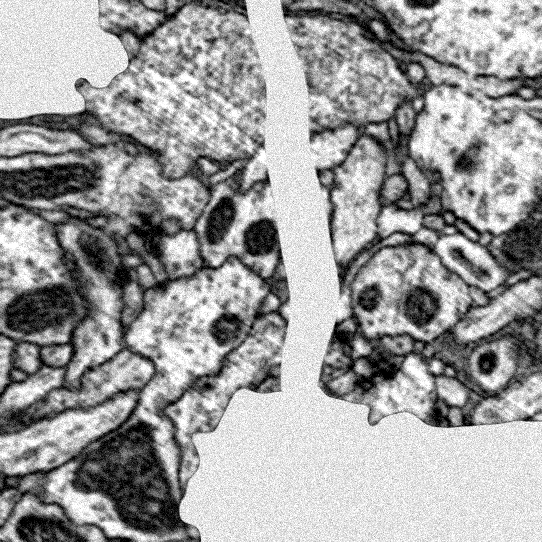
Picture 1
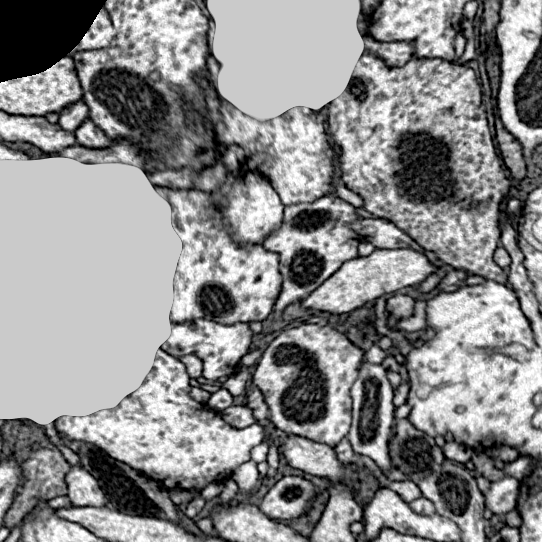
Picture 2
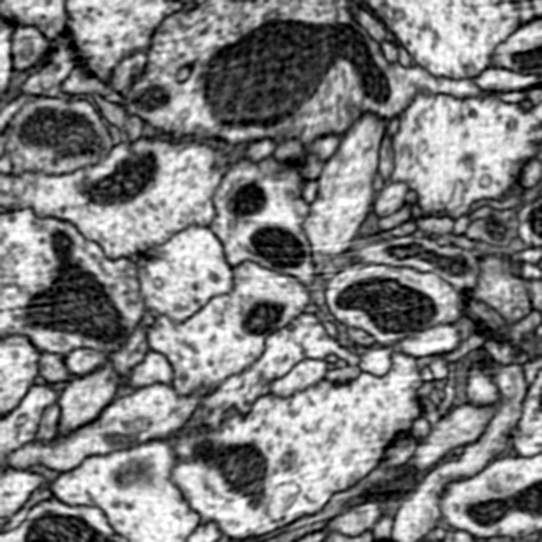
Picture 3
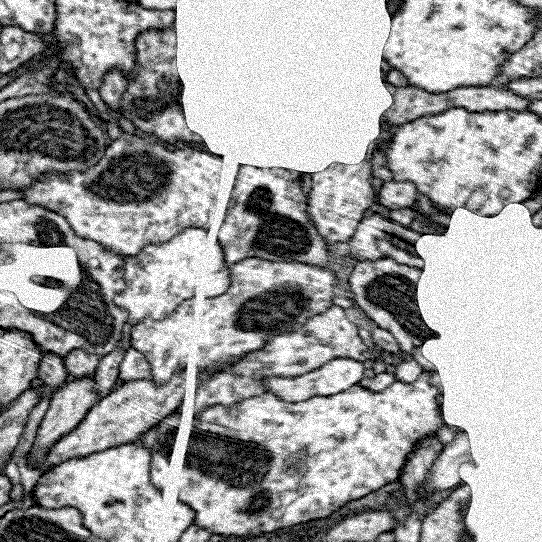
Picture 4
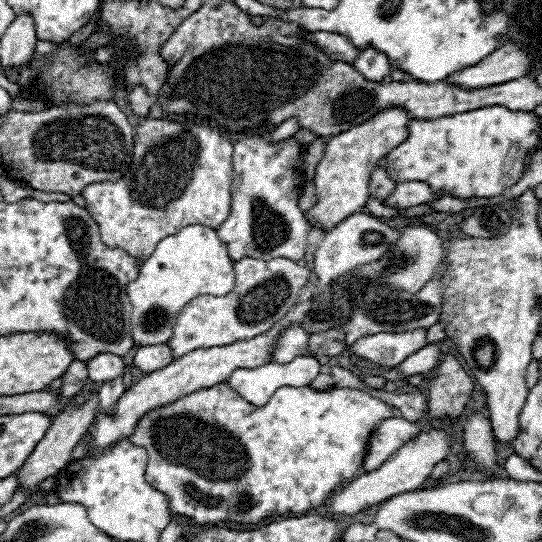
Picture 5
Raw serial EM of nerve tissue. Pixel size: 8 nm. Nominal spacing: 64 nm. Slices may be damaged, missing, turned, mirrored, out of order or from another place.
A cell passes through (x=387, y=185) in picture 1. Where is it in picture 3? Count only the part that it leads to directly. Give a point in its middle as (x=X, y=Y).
(x=392, y=199)

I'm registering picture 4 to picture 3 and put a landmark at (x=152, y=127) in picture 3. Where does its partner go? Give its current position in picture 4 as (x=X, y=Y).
(x=144, y=134)

